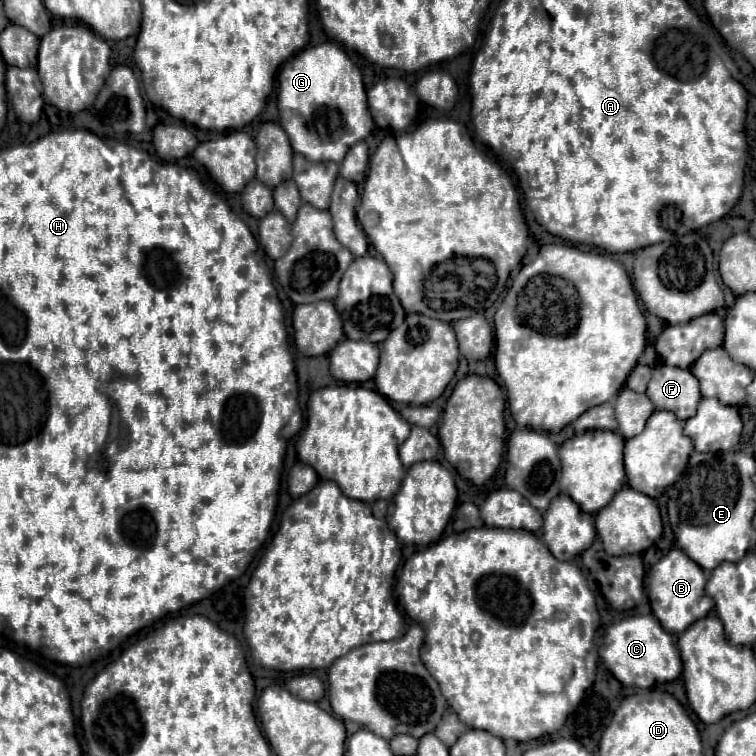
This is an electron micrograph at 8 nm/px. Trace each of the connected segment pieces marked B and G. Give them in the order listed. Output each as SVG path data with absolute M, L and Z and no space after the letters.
M673 548L667 556L663 556L657 564L651 566L647 594L653 614L659 618L661 626L667 632L679 636L683 634L683 630L687 630L687 626L691 626L691 622L705 618L713 610L715 604L705 594L705 582L707 580L701 566L695 566L695 562L691 562L691 558L687 558L687 554L683 554L683 550L679 548Z
M323 42L313 48L305 48L297 52L279 72L279 96L277 96L277 108L281 116L281 126L285 128L291 146L295 152L303 154L311 162L325 162L333 160L337 164L343 162L347 150L365 140L375 128L373 118L367 108L367 96L365 86L359 68L351 62L350 57L333 42Z

